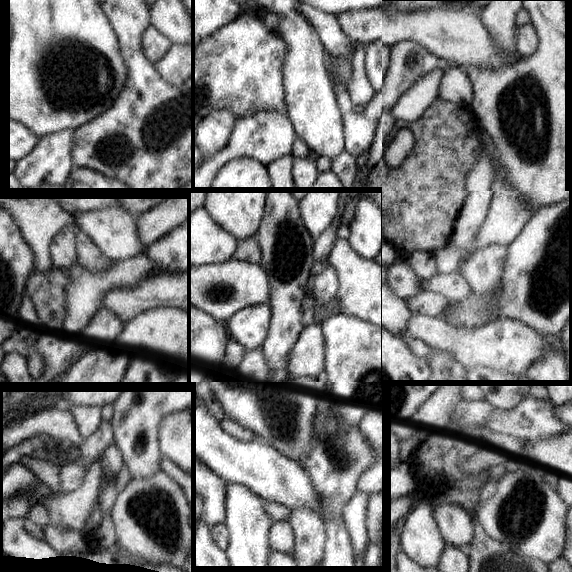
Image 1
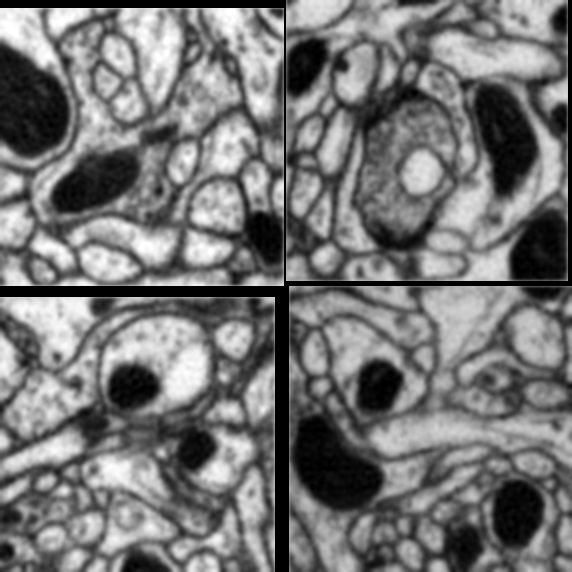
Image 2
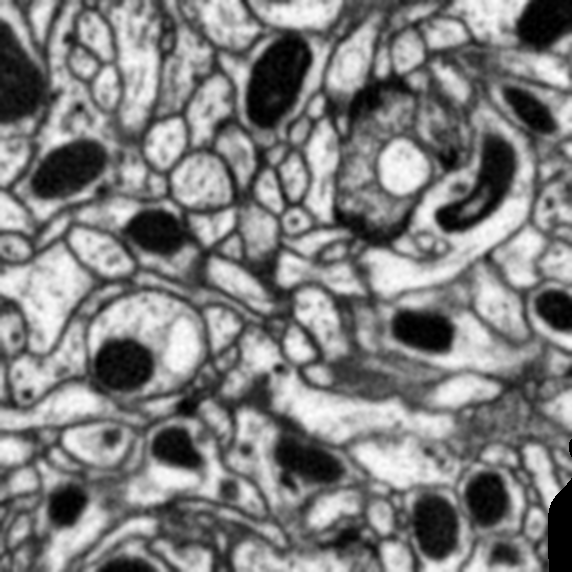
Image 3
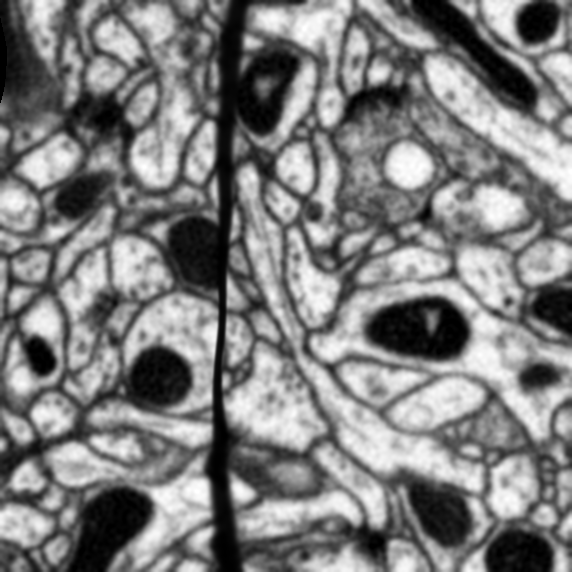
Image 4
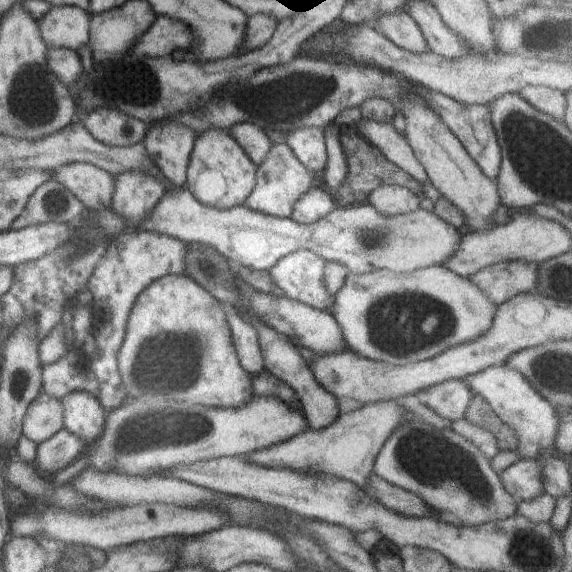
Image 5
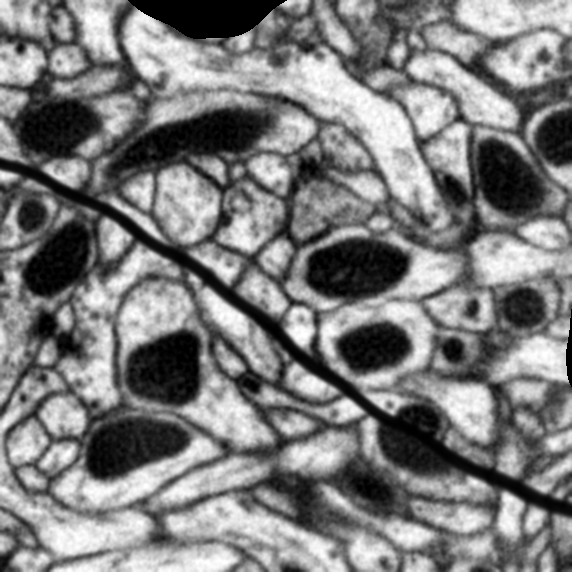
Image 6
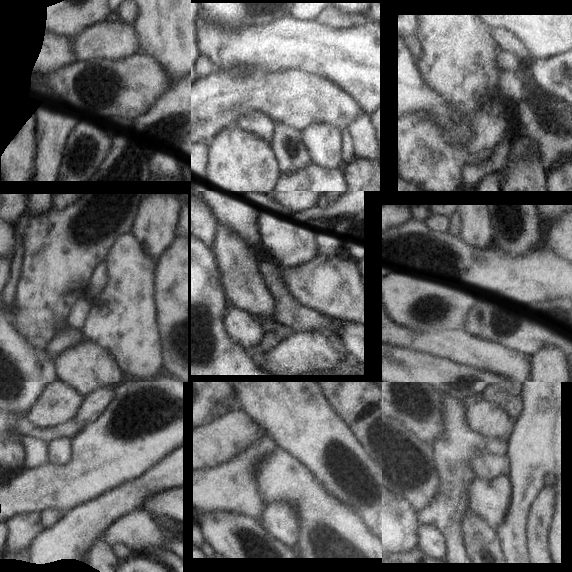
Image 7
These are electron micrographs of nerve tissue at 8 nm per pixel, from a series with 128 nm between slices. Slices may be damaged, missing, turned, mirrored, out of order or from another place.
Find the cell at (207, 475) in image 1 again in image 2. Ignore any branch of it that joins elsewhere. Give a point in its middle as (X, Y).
(203, 570)

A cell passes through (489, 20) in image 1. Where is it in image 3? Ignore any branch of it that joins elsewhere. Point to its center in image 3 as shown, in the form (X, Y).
(511, 4)

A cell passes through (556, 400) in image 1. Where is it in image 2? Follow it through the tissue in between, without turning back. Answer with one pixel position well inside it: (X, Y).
(536, 338)

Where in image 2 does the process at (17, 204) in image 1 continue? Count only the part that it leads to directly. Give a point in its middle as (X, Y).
(59, 315)

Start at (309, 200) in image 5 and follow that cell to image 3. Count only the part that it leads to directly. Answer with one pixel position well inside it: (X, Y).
(265, 188)

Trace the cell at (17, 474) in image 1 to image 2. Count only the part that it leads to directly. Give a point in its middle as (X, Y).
(2, 550)

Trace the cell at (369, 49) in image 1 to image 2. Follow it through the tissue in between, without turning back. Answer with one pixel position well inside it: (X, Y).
(353, 76)

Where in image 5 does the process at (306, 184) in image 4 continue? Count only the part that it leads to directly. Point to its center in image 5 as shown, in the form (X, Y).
(308, 144)

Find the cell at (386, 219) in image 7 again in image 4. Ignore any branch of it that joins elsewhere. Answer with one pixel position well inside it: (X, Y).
(314, 294)

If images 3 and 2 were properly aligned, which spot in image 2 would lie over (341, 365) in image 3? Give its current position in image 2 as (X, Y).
(368, 370)

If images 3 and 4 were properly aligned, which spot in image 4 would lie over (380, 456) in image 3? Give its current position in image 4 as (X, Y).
(387, 461)

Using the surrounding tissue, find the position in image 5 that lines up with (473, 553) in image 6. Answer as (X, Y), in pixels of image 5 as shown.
(480, 550)

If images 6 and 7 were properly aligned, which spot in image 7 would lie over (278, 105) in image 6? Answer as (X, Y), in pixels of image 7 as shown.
(339, 86)

